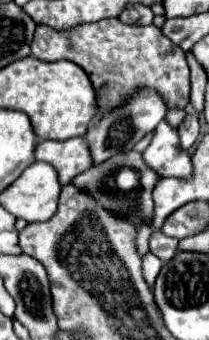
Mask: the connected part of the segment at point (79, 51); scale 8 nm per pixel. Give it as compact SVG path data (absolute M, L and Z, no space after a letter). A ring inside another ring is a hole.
M108 18L94 24L82 24L70 32L58 32L58 30L52 30L50 26L38 26L34 42L32 42L32 56L38 60L48 60L48 62L70 60L78 64L80 68L84 68L98 96L100 114L96 116L96 120L102 118L106 110L120 106L128 98L128 94L136 92L138 88L158 90L164 102L168 104L168 108L184 108L190 102L190 68L186 64L184 50L180 50L180 46L174 46L174 42L170 42L162 34L162 30L156 26L126 26L118 18Z

